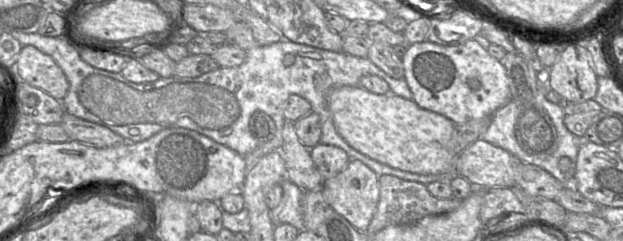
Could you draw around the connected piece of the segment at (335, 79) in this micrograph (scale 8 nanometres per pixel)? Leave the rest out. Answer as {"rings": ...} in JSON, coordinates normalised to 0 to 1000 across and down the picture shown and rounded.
{"rings":[[[480,178],[470,187],[474,191],[470,220],[475,237],[474,257],[467,274],[453,270],[445,315],[432,332],[430,353],[424,357],[425,373],[433,365],[437,378],[448,378],[456,423],[467,390],[491,411],[498,427],[501,461],[509,469],[515,498],[514,593],[541,606],[547,618],[551,610],[573,656],[578,660],[581,643],[589,660],[591,647],[562,606],[541,548],[526,440],[526,394],[543,361],[576,353],[578,328],[586,311],[605,311],[623,344],[628,386],[652,411],[663,411],[663,386],[650,324],[636,328],[624,315],[591,237],[567,232],[552,212],[535,216]]]}

